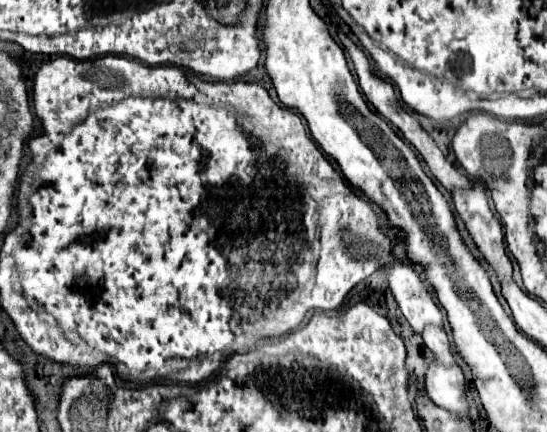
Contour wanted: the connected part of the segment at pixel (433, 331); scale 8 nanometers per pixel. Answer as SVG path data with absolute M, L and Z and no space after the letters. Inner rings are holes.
M427 324L421 336L423 336L425 344L429 346L429 350L431 350L441 362L445 362L445 364L455 364L455 356L453 356L453 352L451 352L449 338L447 338L447 332L443 330L443 326Z

